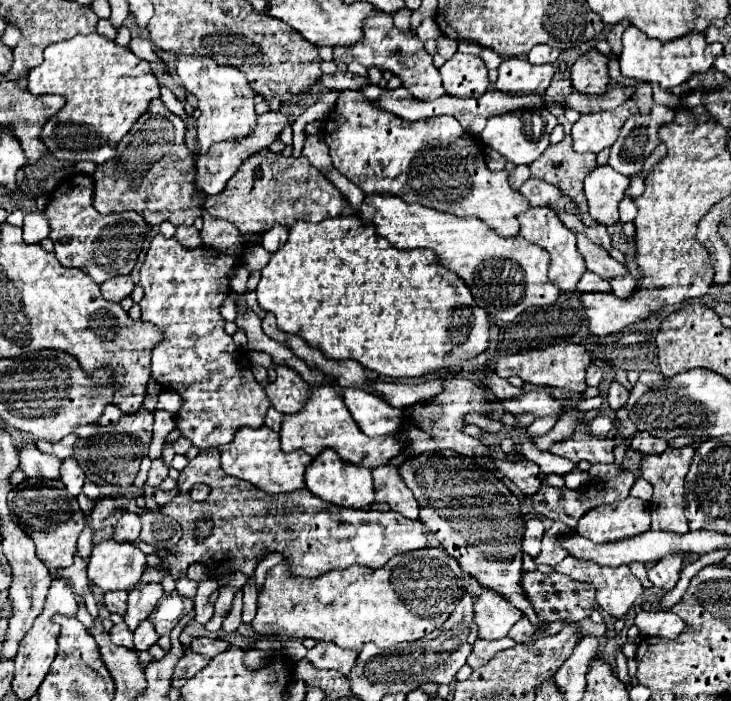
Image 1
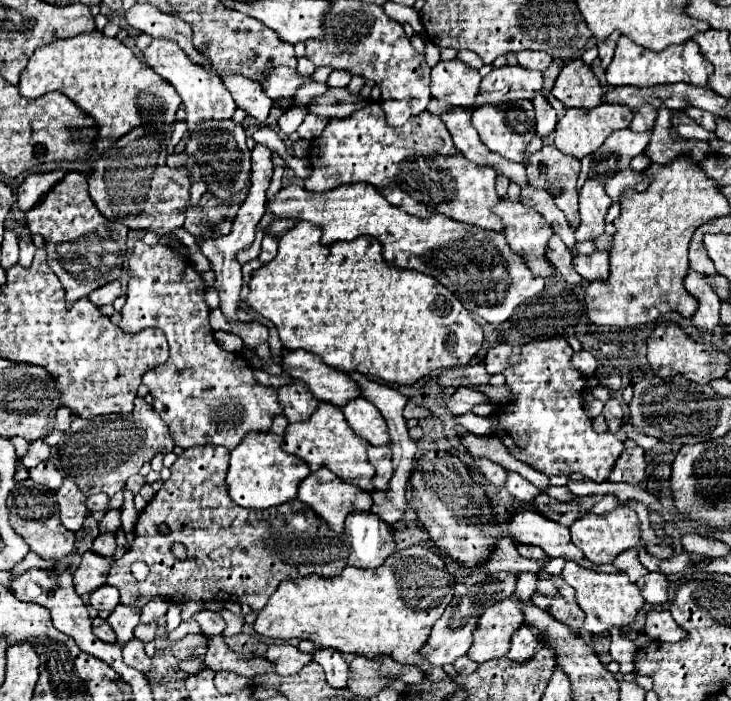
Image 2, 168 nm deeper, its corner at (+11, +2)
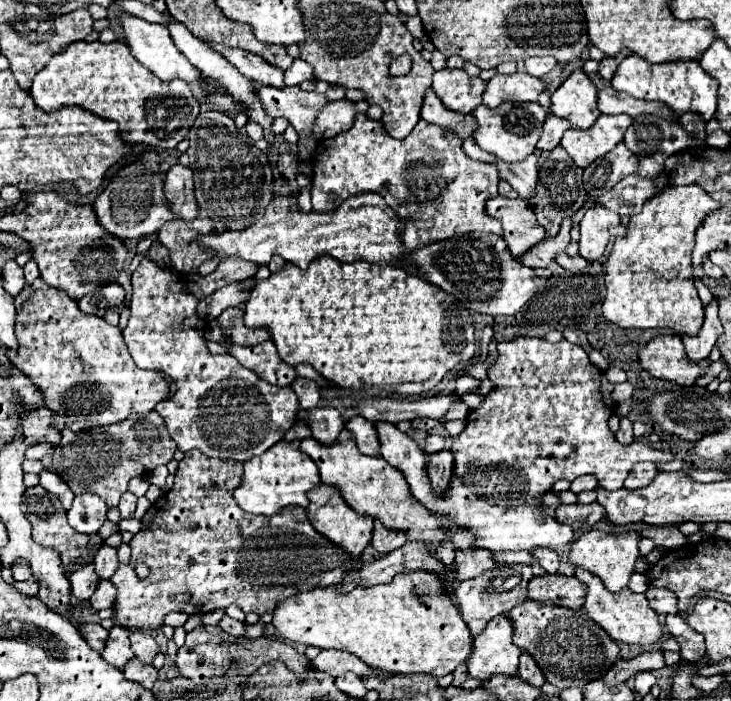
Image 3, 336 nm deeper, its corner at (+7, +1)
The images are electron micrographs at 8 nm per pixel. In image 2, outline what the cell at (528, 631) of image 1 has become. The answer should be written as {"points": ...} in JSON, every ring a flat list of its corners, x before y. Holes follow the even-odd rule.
{"points":[[521,624,521,628,513,634,507,658,509,660,519,660,519,662,529,660,537,652,537,648,539,648,537,636,531,632,531,628,527,624]]}

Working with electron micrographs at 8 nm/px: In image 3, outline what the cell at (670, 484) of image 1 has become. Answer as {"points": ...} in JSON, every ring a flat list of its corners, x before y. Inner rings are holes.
{"points":[[649,587,647,589,647,599,649,599,649,605,655,613,659,615,669,615,669,613,677,613,677,597,673,591,669,589,655,589,655,587]]}

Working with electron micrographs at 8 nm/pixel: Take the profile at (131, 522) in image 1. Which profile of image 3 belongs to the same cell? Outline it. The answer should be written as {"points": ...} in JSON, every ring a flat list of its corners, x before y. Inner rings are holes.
{"points":[[103,545,103,547,97,551,97,555,95,555,95,559,93,559,93,565,95,565,95,571,97,571,97,575,99,575,101,579,111,579,111,575,113,575,113,573,117,571,117,567,119,567,117,549]]}

